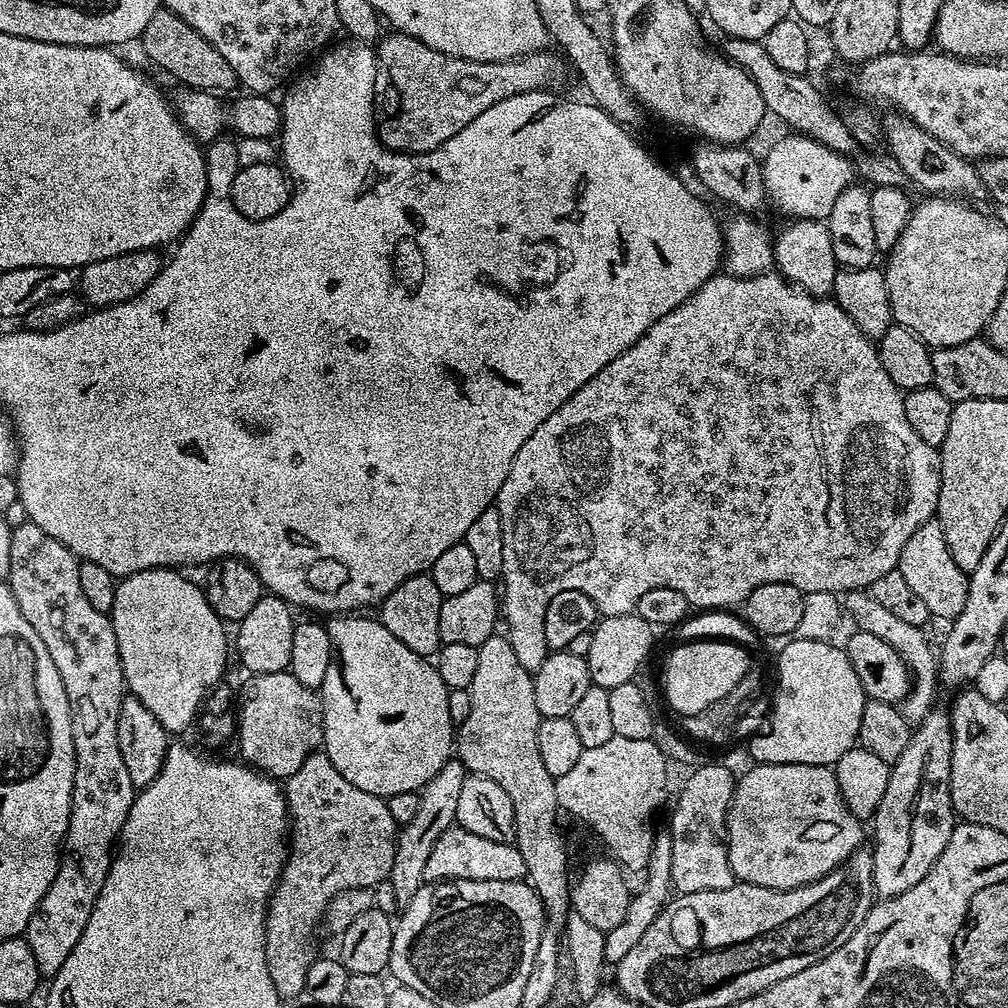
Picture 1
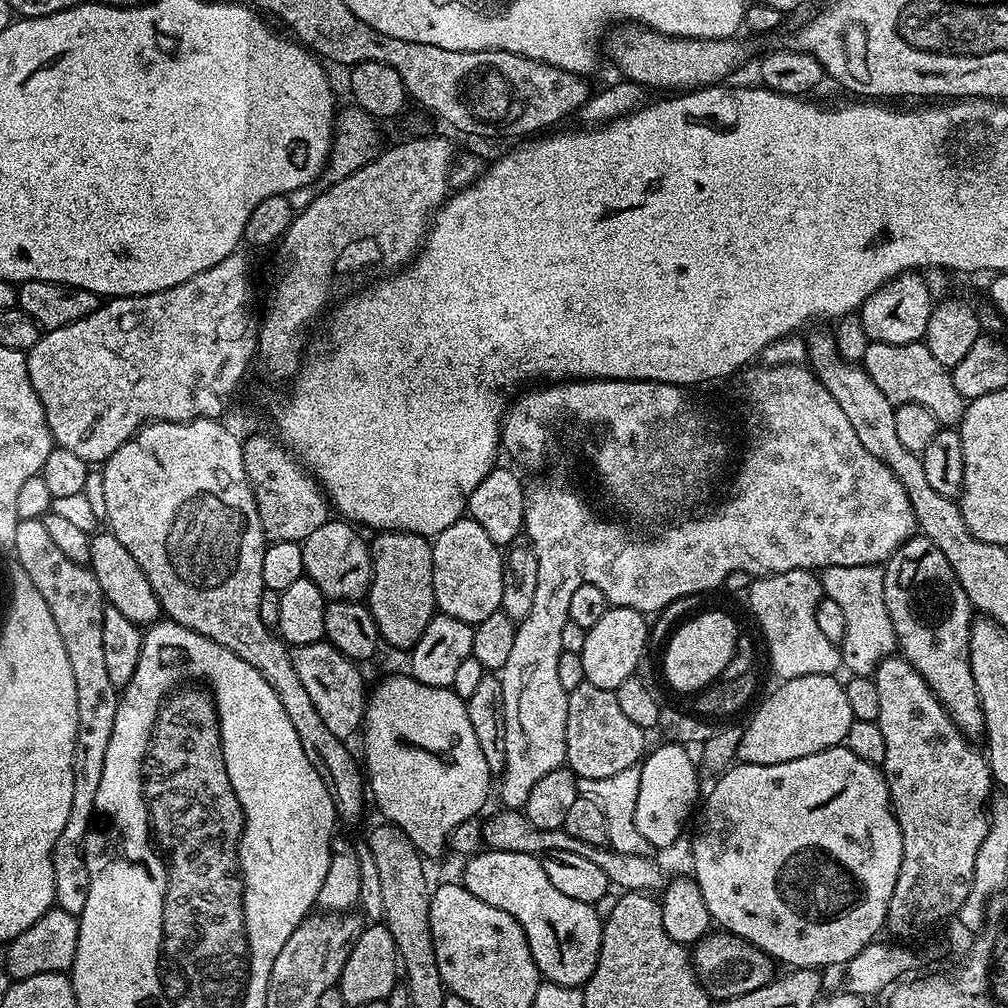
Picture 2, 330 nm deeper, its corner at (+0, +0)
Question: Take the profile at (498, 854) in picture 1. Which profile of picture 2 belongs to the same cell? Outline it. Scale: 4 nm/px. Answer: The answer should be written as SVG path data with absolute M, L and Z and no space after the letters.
M481 850L463 861L464 877L462 883L474 898L482 898L489 906L498 906L498 910L506 910L510 918L522 926L526 934L526 942L530 942L530 954L534 954L534 962L538 966L541 977L547 983L561 984L567 988L580 988L588 983L598 966L598 954L602 946L602 930L604 921L593 905L582 902L578 898L570 898L556 889L546 878L546 870L542 870L540 856L531 856L521 852L506 850Z

